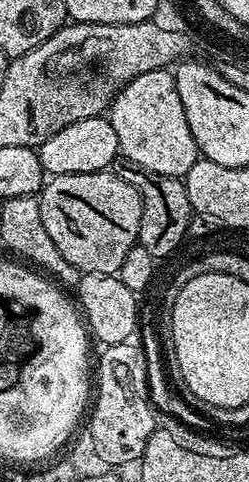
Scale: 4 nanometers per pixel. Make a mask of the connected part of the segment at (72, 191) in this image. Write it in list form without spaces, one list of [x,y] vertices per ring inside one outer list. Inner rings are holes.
[[[111,171],[49,176],[38,200],[42,223],[66,263],[79,269],[81,274],[119,274],[122,259],[126,259],[130,247],[140,240],[142,227],[142,199],[126,179]]]

